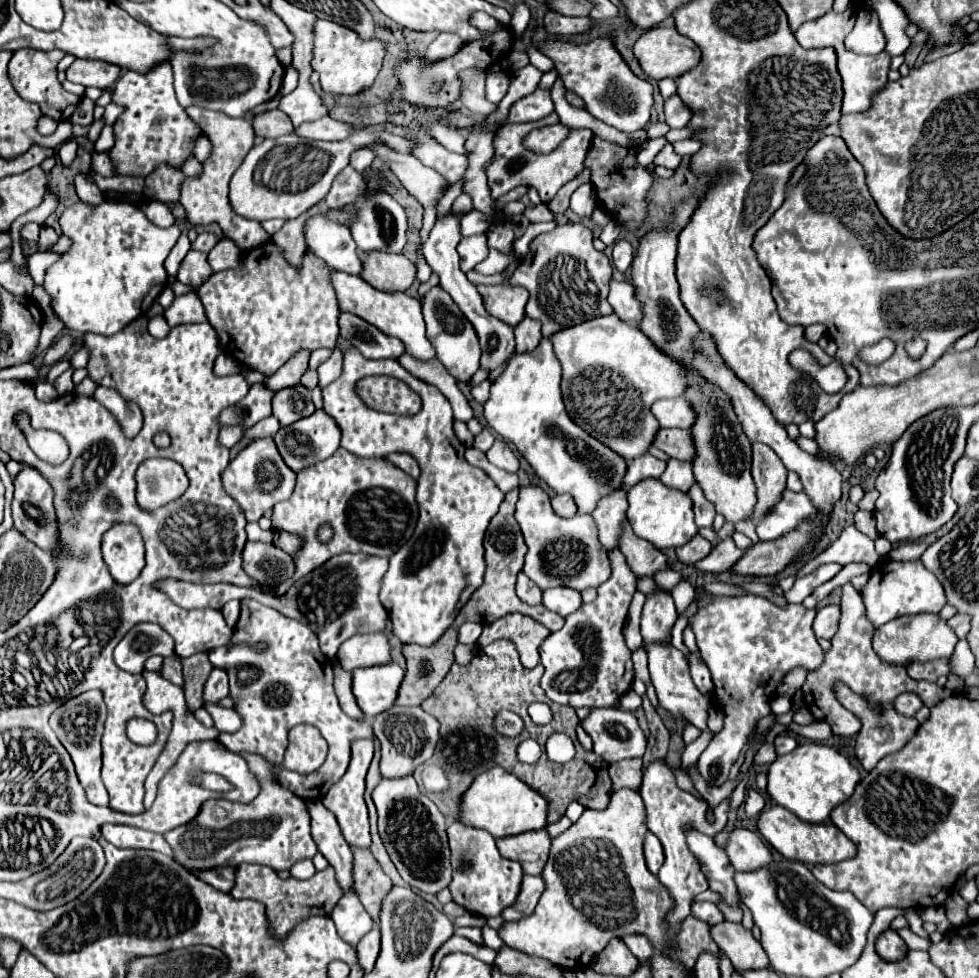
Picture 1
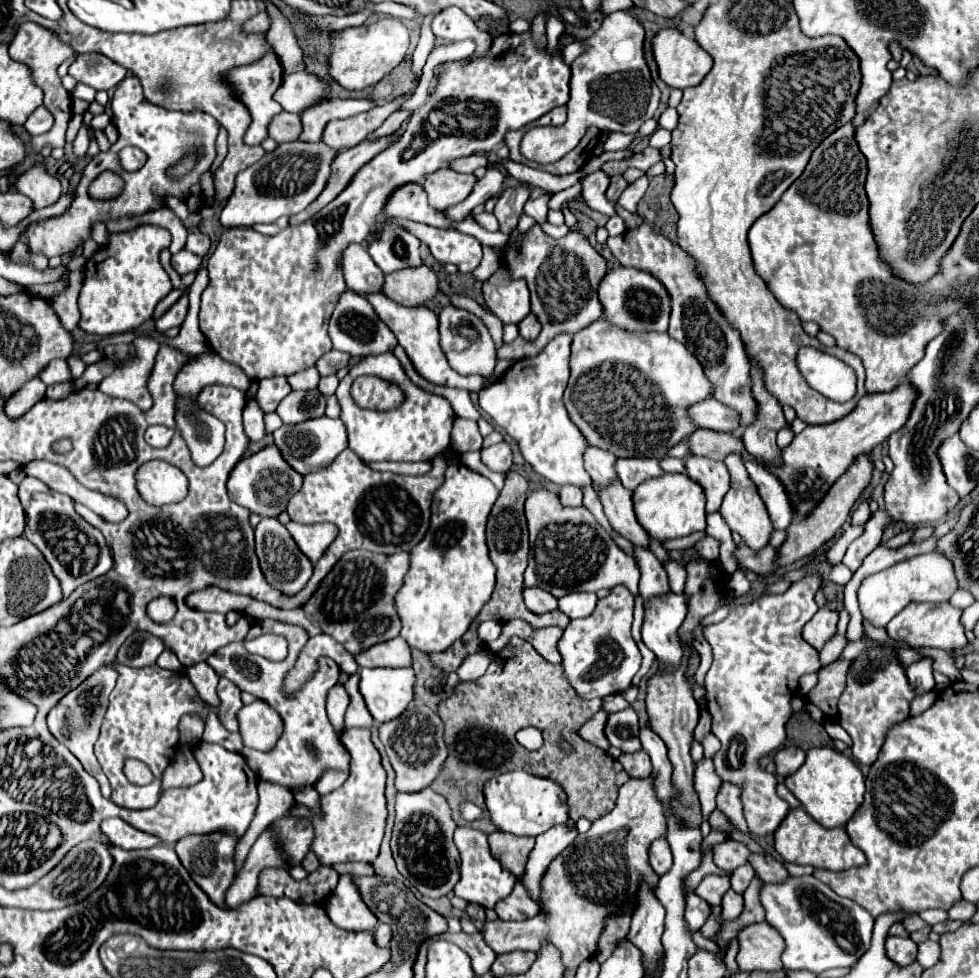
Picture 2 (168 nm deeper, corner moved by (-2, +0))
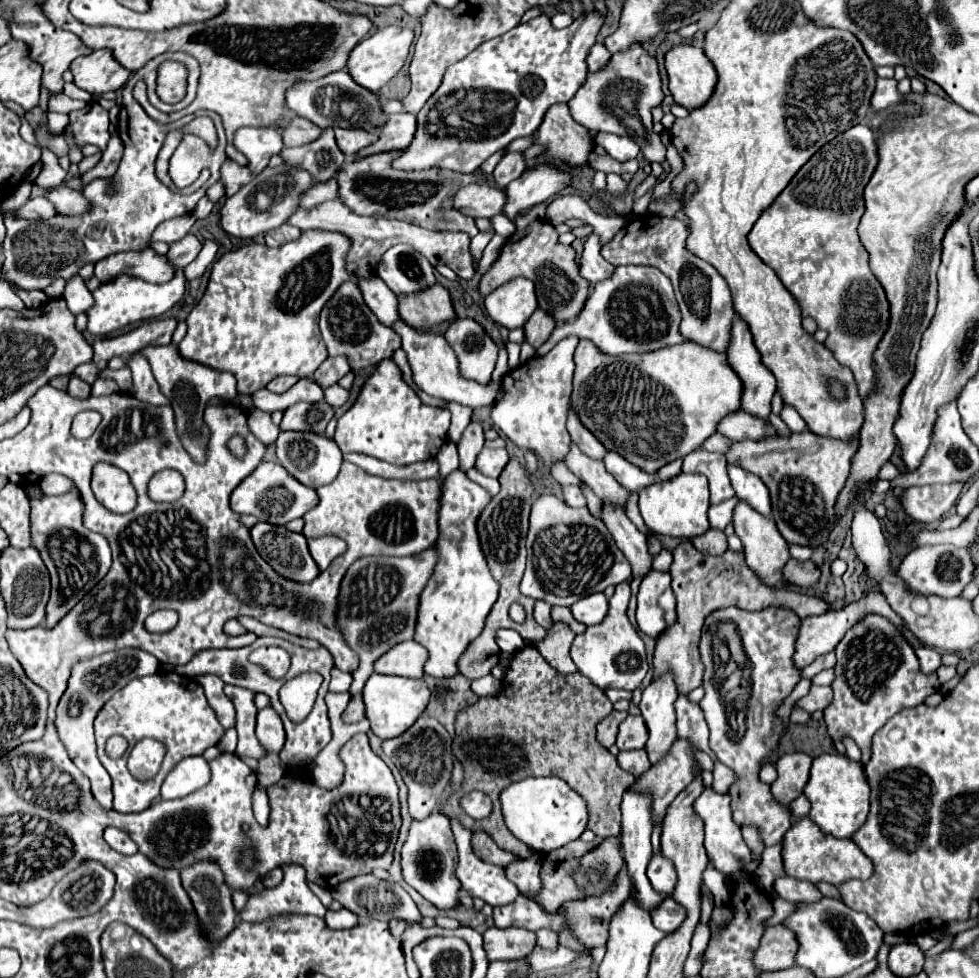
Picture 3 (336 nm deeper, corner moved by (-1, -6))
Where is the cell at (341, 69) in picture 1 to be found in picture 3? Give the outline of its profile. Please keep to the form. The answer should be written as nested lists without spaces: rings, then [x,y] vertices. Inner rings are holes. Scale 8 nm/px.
[[[385,27],[375,31],[373,35],[365,37],[357,47],[351,51],[349,61],[347,61],[347,73],[353,77],[353,81],[369,91],[379,91],[389,79],[393,79],[399,69],[403,67],[409,47],[413,41],[413,31],[405,27]]]

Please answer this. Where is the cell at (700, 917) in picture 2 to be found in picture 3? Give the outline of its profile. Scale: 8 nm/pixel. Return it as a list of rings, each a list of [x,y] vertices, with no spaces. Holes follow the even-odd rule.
[[[667,897],[653,913],[653,925],[665,933],[673,933],[681,927],[681,923],[685,921],[687,917],[687,911],[673,899],[673,897]]]

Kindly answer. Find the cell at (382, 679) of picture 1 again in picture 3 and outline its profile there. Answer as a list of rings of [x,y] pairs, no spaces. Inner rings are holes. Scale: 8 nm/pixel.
[[[373,673],[367,679],[365,689],[363,689],[367,719],[371,721],[371,731],[381,739],[391,739],[395,735],[401,735],[423,713],[423,709],[429,703],[429,695],[431,695],[431,691],[427,689],[423,679],[407,679],[407,677]]]

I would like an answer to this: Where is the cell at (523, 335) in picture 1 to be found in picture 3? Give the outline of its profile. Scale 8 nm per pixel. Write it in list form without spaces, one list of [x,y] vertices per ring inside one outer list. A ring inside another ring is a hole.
[[[535,311],[529,321],[523,325],[523,331],[525,331],[525,341],[531,343],[535,349],[541,347],[545,343],[545,339],[551,335],[555,323],[551,323],[551,317],[549,315],[543,315],[543,311]]]

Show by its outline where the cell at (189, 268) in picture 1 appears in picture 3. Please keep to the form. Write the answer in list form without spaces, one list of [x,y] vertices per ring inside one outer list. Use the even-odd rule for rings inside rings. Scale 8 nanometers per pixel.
[[[151,247],[143,251],[125,251],[109,255],[95,263],[95,277],[103,283],[119,273],[131,273],[149,283],[165,283],[175,277],[175,265],[167,255],[157,255]]]

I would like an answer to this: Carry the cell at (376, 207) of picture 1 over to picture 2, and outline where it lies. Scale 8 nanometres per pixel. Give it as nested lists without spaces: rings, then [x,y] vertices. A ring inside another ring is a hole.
[[[386,227],[376,241],[368,245],[368,253],[384,273],[408,267],[420,267],[420,241],[402,227]]]

